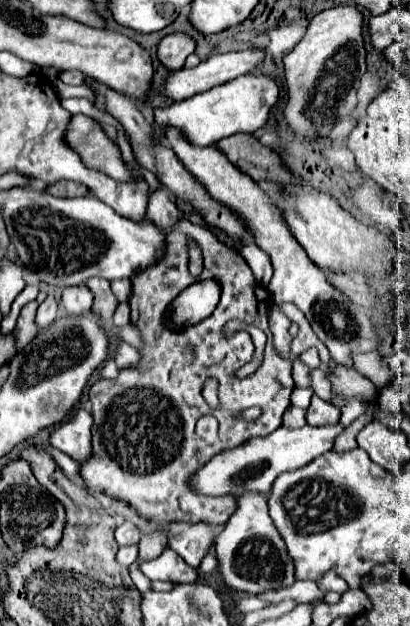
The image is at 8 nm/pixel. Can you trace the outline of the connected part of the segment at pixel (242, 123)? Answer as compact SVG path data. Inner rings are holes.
M247 73L225 85L217 85L205 93L197 93L171 107L155 109L153 129L155 135L163 139L163 125L175 125L193 145L199 147L215 145L217 141L233 133L255 133L257 129L261 129L267 123L269 113L277 105L277 101L279 101L279 85L271 75Z

